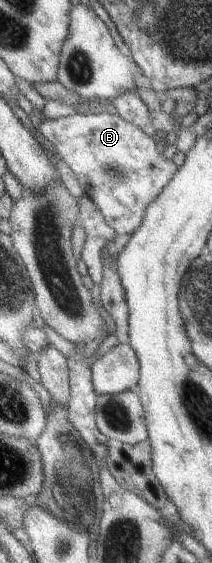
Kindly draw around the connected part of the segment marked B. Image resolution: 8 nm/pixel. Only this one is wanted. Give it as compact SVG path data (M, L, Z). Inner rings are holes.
M81 109L60 119L48 119L44 115L40 133L54 144L59 157L76 174L84 194L90 195L96 201L96 205L106 216L106 221L110 223L110 227L116 229L118 235L133 235L141 229L149 207L161 197L162 192L173 181L174 174L180 169L174 159L168 159L164 152L160 152L156 145L159 141L155 136L150 136L141 127L128 123L119 113L108 113L105 109L100 109L98 113Z

